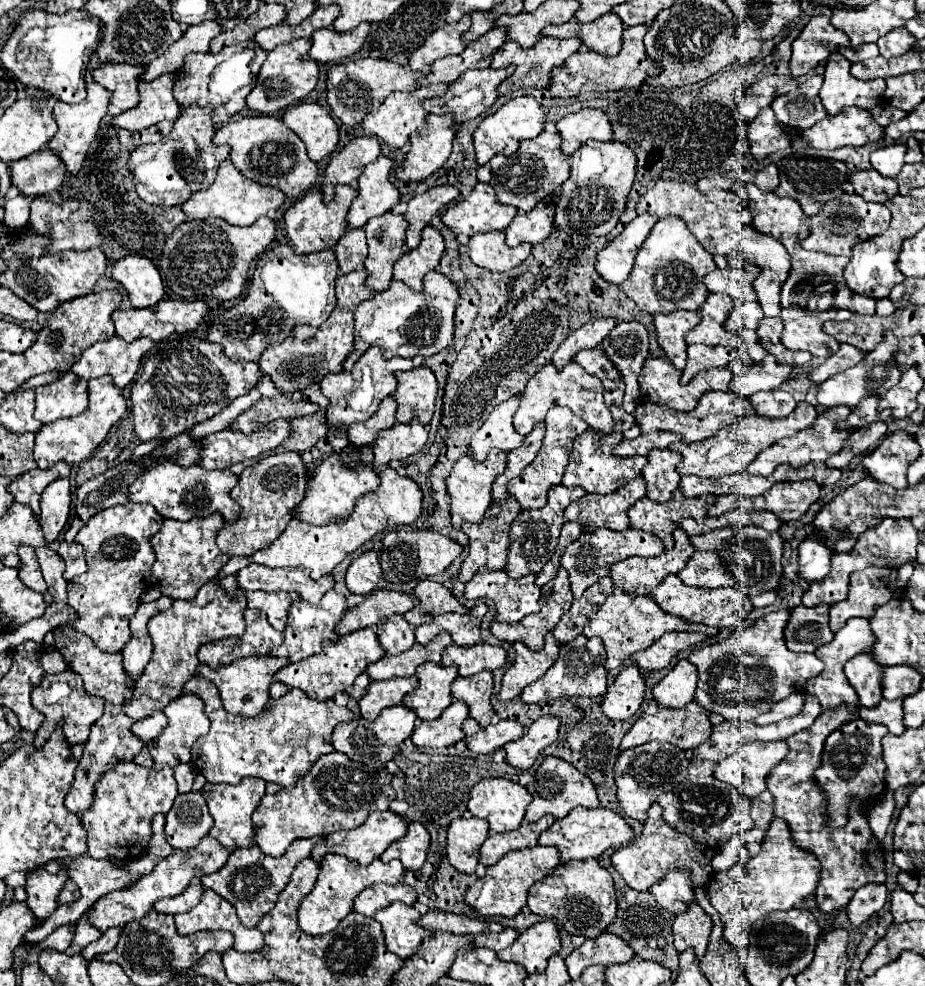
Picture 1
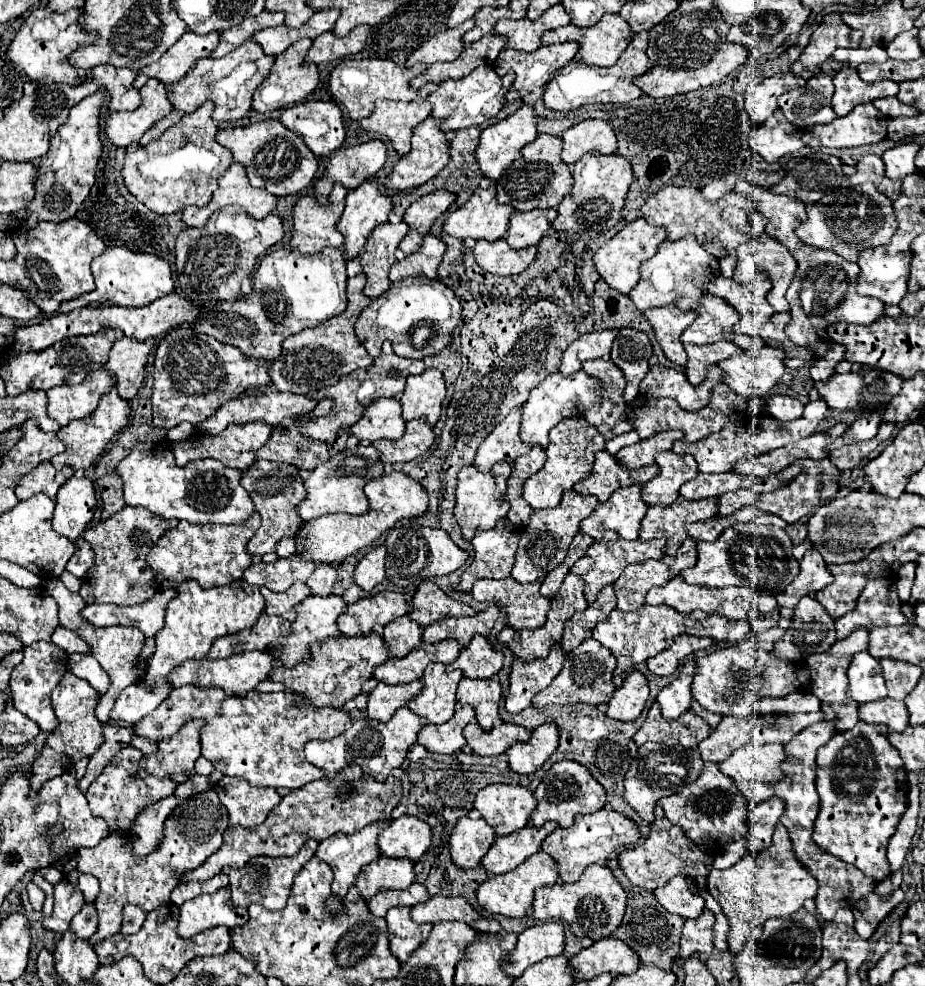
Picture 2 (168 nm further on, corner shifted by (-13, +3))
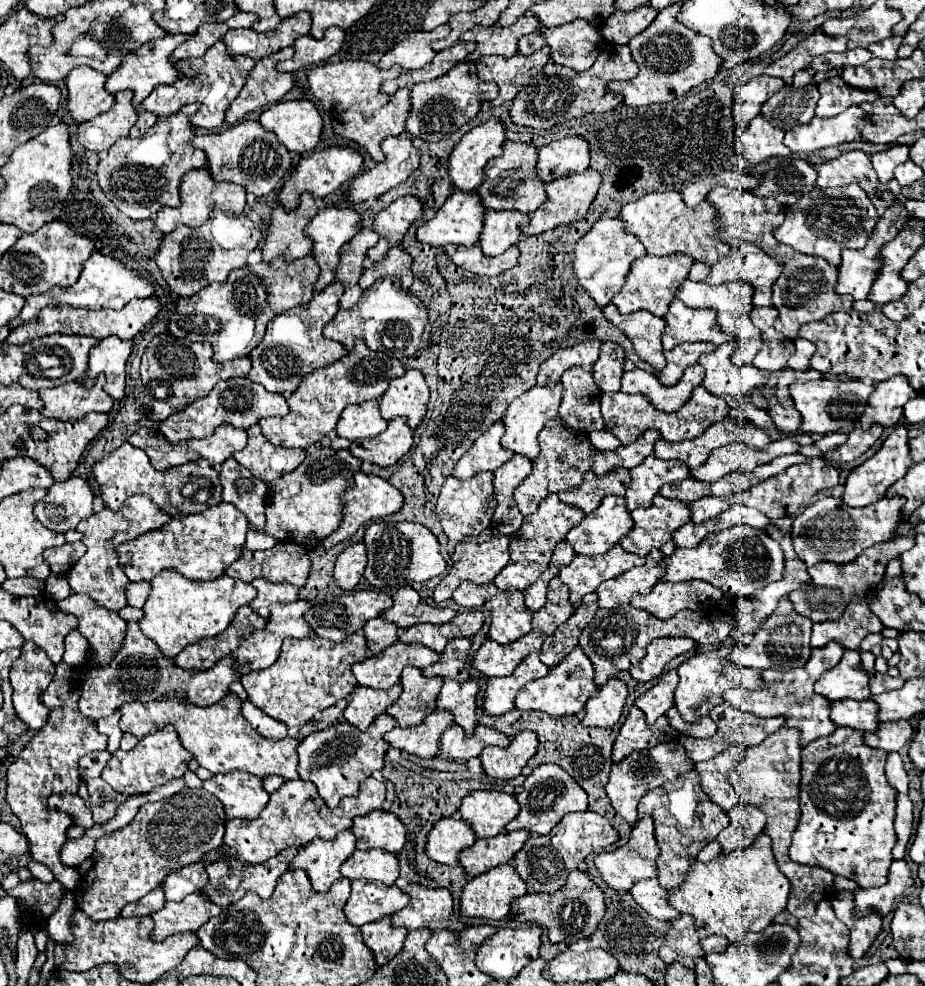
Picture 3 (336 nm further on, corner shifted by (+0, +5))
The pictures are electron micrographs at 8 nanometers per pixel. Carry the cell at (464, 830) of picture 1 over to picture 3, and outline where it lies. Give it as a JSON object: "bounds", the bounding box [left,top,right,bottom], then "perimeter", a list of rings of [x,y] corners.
{"bounds":[425,818,477,866],"perimeter":[[[443,818],[439,820],[433,830],[429,832],[425,852],[431,860],[447,866],[459,864],[459,854],[473,846],[477,840],[475,832],[469,828],[469,822],[455,820],[455,818]]]}

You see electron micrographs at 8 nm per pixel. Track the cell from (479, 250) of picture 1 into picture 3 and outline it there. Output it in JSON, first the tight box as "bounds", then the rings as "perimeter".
{"bounds":[451,246,519,276],"perimeter":[[[457,246],[457,252],[451,256],[451,260],[463,268],[469,270],[473,274],[485,274],[485,276],[499,276],[501,272],[513,268],[517,264],[519,258],[519,248],[511,246],[509,250],[505,250],[501,256],[485,256],[483,250],[479,246]]]}

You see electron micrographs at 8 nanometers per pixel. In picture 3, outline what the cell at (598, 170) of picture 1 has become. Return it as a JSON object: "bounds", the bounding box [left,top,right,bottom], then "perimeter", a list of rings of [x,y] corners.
{"bounds":[523,168,601,234],"perimeter":[[[587,168],[583,172],[573,172],[573,174],[565,174],[561,178],[555,178],[551,182],[547,182],[545,186],[545,192],[549,194],[547,202],[531,216],[531,222],[527,226],[523,226],[523,234],[541,234],[541,232],[547,232],[547,230],[553,230],[557,226],[563,226],[563,224],[573,224],[573,222],[579,222],[585,218],[587,210],[591,208],[597,192],[599,192],[599,186],[601,186],[601,174],[593,168]]]}

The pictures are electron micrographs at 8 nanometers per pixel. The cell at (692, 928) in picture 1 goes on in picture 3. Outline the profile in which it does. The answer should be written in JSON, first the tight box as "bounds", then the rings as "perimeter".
{"bounds":[659,916,703,968],"perimeter":[[[679,916],[673,920],[659,956],[665,964],[681,962],[685,968],[693,968],[693,958],[703,956],[693,916]]]}

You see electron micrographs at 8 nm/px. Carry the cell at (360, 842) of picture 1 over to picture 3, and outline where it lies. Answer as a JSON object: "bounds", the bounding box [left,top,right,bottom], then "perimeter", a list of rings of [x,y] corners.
{"bounds":[291,830,355,892],"perimeter":[[[351,830],[337,834],[335,840],[315,838],[291,860],[291,868],[305,870],[313,890],[327,892],[329,886],[341,878],[339,866],[351,858],[355,850],[355,836]]]}

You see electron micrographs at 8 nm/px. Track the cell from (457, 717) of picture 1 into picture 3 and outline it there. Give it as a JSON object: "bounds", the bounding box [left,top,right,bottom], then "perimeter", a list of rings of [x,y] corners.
{"bounds":[385,710,453,758],"perimeter":[[[435,710],[425,718],[425,722],[407,728],[393,728],[385,734],[393,748],[405,750],[407,754],[415,754],[421,758],[433,758],[439,754],[441,734],[445,728],[453,724],[453,714],[447,710]]]}

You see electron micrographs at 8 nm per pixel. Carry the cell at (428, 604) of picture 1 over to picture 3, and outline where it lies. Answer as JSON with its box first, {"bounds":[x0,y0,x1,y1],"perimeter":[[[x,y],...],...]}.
{"bounds":[383,586,457,628],"perimeter":[[[401,586],[393,594],[393,606],[389,610],[385,610],[385,614],[383,614],[383,618],[389,618],[391,622],[395,622],[401,628],[411,628],[421,622],[445,624],[445,622],[451,622],[455,616],[457,616],[457,612],[451,608],[429,606],[417,594],[417,590],[413,590],[411,586]]]}

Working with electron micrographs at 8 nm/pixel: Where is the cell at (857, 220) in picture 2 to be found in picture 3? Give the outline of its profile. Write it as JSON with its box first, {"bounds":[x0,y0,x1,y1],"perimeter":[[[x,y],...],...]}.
{"bounds":[775,184,879,266],"perimeter":[[[859,184],[843,188],[813,188],[809,206],[791,206],[785,212],[785,222],[775,230],[775,238],[803,254],[823,256],[833,266],[841,262],[841,250],[865,248],[879,216],[873,202]]]}

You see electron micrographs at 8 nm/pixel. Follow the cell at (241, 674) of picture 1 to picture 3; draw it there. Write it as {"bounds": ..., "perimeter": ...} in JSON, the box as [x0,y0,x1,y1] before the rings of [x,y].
{"bounds":[79,622,241,720],"perimeter":[[[137,622],[127,624],[127,636],[123,642],[123,648],[117,652],[113,662],[109,666],[97,668],[91,660],[87,660],[81,666],[83,672],[87,672],[87,680],[83,684],[83,694],[79,698],[79,712],[87,718],[99,720],[103,716],[109,716],[113,710],[121,708],[125,702],[151,702],[157,698],[169,698],[169,696],[187,696],[189,702],[197,706],[211,706],[219,700],[223,700],[229,694],[229,686],[241,678],[237,672],[237,662],[229,654],[221,658],[213,668],[209,670],[187,670],[175,664],[173,658],[159,656],[157,644],[143,636]]]}

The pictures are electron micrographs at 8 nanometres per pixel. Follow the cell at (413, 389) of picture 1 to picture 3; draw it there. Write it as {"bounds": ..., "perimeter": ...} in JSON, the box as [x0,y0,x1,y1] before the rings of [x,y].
{"bounds":[381,368,429,428],"perimeter":[[[409,368],[403,376],[389,384],[389,390],[381,398],[381,416],[393,420],[405,416],[411,428],[417,428],[425,416],[429,402],[429,388],[421,370]]]}

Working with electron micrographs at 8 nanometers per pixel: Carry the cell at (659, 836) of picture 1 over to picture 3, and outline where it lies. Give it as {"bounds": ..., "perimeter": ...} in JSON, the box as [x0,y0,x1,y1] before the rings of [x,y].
{"bounds":[595,816,659,890],"perimeter":[[[643,816],[635,826],[633,832],[629,836],[629,842],[621,848],[615,848],[611,852],[599,852],[595,856],[595,866],[601,872],[603,880],[615,888],[615,890],[629,890],[635,882],[639,880],[647,880],[647,878],[655,878],[657,876],[657,856],[659,856],[659,846],[655,840],[655,826],[653,826],[653,818],[651,816]]]}

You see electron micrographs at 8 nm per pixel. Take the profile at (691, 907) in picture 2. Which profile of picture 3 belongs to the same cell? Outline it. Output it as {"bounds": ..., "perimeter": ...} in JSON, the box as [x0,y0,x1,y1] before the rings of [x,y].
{"bounds":[629,878,679,922],"perimeter":[[[657,878],[635,882],[629,892],[635,898],[635,902],[641,904],[641,908],[651,916],[659,920],[669,920],[669,922],[679,918],[679,912],[669,904],[669,890],[661,888]]]}

